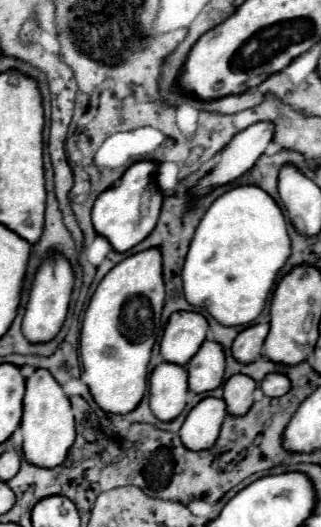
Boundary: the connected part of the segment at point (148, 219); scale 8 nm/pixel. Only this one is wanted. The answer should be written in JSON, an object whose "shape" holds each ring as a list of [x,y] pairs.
{"shape":[[[136,161],[132,163],[124,175],[104,193],[100,193],[94,201],[92,207],[92,223],[98,235],[104,235],[112,247],[120,253],[132,249],[138,245],[142,239],[146,239],[160,215],[162,207],[162,193],[156,185],[156,175],[158,175],[158,163],[156,161]]]}

